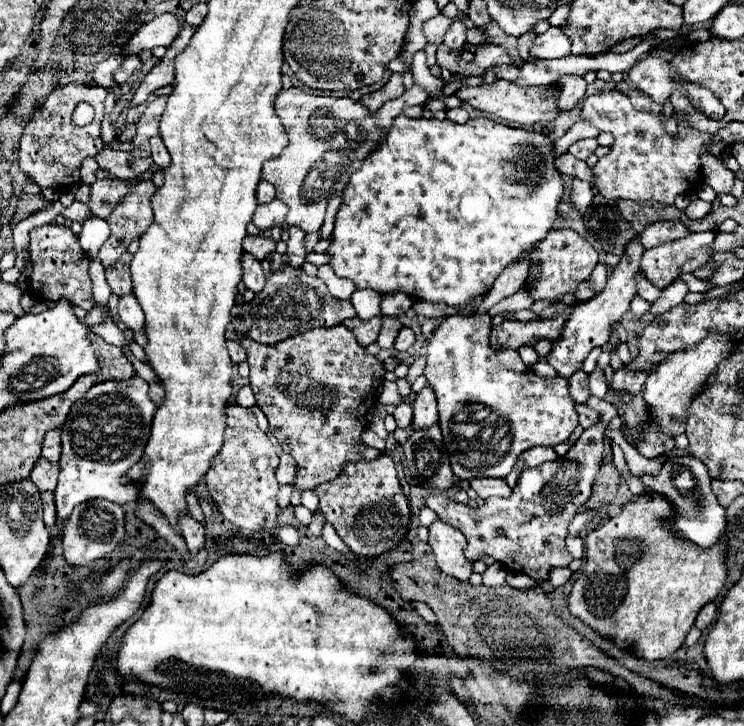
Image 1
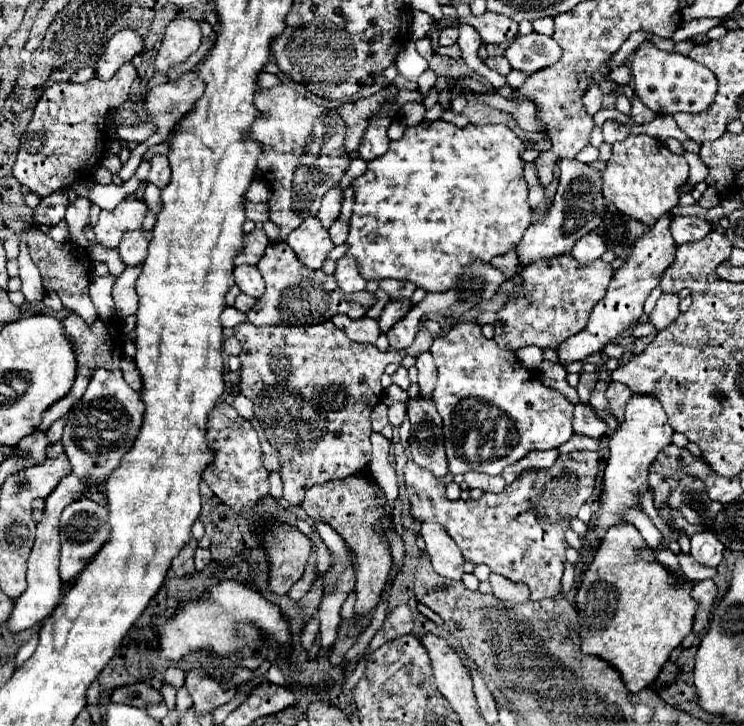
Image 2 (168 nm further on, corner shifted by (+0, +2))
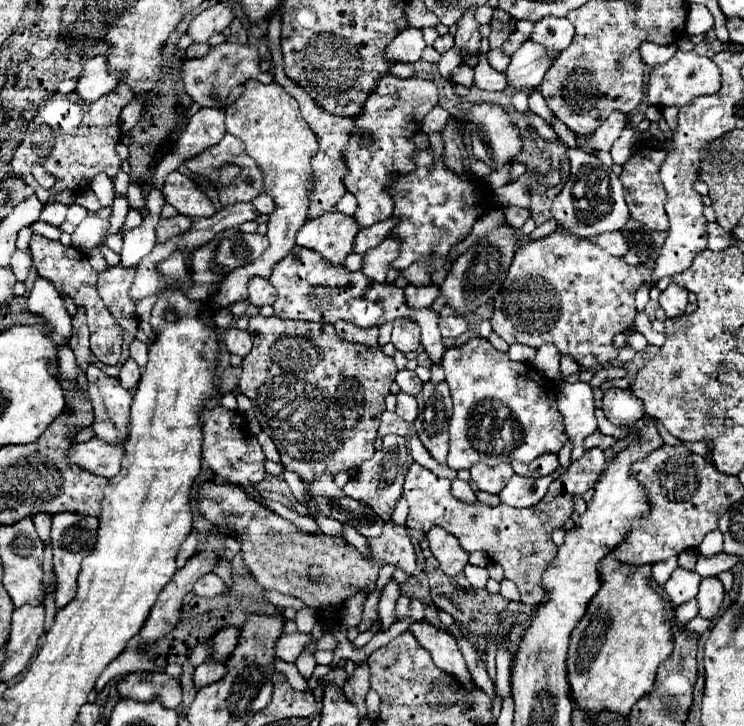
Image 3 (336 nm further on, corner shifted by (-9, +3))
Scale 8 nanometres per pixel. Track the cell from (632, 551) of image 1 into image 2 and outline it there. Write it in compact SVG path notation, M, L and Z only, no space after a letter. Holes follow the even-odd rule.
M623 522L621 526L611 526L605 538L599 542L591 566L583 574L583 582L577 590L577 614L581 624L581 650L585 654L601 656L611 662L623 676L627 688L639 692L655 682L671 652L683 642L683 638L693 630L693 618L697 612L697 600L693 598L695 582L689 578L681 578L679 584L673 582L673 572L659 564L657 560L645 562L637 550L647 546L645 538L631 522Z

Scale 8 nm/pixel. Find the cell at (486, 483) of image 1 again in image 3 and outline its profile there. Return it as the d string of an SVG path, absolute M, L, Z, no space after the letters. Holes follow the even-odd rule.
M510 463L496 465L496 467L472 465L470 473L472 473L472 481L476 481L478 489L486 491L486 493L500 493L504 489L504 485L508 483L508 479L514 475Z

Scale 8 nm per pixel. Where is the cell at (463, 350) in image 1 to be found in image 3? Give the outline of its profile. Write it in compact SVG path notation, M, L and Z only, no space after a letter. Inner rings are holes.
M470 339L462 347L450 347L442 359L446 371L446 383L450 385L454 415L450 419L450 451L448 451L448 467L452 469L470 469L474 463L482 461L486 465L522 461L530 463L534 457L542 453L558 453L568 441L564 433L562 415L556 407L556 391L552 383L538 375L526 363L514 363L506 353L492 347L488 339Z

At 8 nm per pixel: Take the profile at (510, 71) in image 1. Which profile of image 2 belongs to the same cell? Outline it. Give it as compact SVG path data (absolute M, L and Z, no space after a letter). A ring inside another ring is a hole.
M497 56L497 58L487 58L485 64L489 66L489 70L495 70L499 72L501 76L507 76L509 74L509 62L505 56Z

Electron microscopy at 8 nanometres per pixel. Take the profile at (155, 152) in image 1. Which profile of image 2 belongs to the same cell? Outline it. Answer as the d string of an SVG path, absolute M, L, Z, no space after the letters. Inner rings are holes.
M161 154L153 156L147 182L153 182L157 188L165 188L165 184L169 182L169 160L165 156L161 156Z

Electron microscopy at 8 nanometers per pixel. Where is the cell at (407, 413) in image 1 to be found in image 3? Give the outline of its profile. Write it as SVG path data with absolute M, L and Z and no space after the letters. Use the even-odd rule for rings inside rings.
M398 393L398 403L396 403L396 413L404 419L404 421L408 421L408 423L412 423L414 419L416 419L416 415L418 415L418 407L416 407L416 399L414 397L410 397L410 395L406 395L406 393Z

